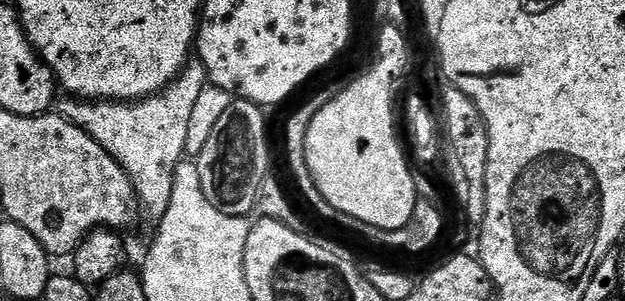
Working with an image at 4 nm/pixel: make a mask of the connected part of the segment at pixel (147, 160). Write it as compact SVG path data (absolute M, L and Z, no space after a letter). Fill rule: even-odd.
M199 60L184 67L179 78L158 94L139 102L101 102L66 98L59 103L59 113L80 126L100 147L110 152L130 176L137 201L150 210L152 219L158 220L169 207L174 176L185 157L186 136L193 107L207 86L208 73Z

